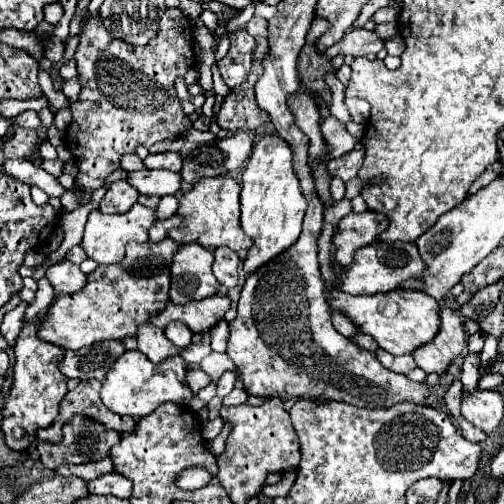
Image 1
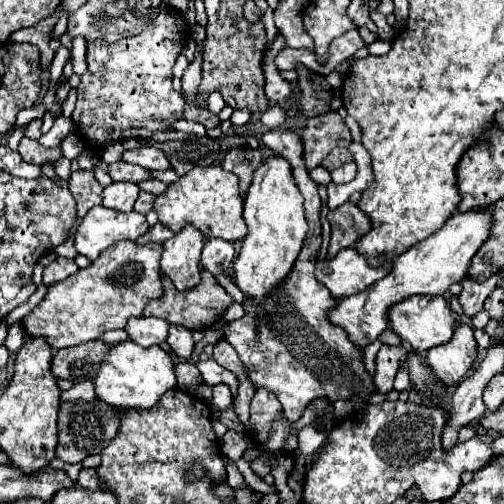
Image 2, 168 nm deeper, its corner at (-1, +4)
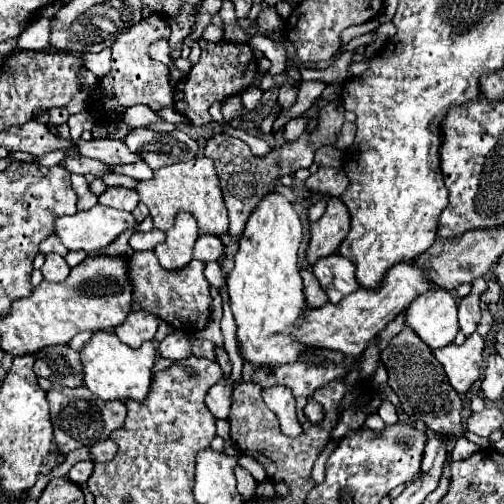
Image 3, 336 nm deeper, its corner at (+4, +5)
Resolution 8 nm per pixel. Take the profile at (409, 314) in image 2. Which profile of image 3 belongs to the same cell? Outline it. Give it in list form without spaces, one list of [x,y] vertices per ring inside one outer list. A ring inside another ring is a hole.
[[[431,289],[419,295],[405,313],[405,323],[431,347],[439,349],[455,341],[459,331],[457,299],[445,289]]]

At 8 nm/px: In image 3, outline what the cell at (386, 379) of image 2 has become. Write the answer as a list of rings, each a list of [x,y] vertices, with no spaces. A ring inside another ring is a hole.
[[[387,401],[379,407],[379,415],[381,415],[381,419],[385,421],[385,425],[395,425],[398,421],[398,414],[395,405],[391,405],[391,403],[387,403]]]

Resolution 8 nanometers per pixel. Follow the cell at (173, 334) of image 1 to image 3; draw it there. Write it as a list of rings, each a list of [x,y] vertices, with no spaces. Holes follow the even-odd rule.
[[[175,331],[159,343],[157,351],[159,351],[159,357],[177,361],[177,359],[185,359],[185,357],[191,355],[191,345],[189,345],[189,339],[187,339],[185,333]]]

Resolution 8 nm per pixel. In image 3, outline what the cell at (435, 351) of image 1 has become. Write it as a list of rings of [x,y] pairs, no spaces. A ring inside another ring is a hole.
[[[475,331],[463,345],[447,345],[435,351],[437,361],[445,367],[449,383],[457,393],[469,393],[481,377],[485,339]]]

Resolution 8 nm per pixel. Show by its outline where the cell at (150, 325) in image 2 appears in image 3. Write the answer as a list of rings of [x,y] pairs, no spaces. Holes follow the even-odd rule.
[[[131,311],[123,325],[115,327],[115,335],[129,347],[137,349],[141,343],[151,341],[157,333],[159,319],[147,311]]]

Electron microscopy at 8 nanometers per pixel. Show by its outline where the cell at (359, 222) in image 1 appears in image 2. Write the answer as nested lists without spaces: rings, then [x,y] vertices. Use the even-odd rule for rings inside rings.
[[[346,202],[336,210],[330,210],[328,220],[332,226],[332,238],[330,238],[326,258],[334,258],[338,250],[354,246],[372,228],[370,218],[362,214],[358,206],[352,202]]]

